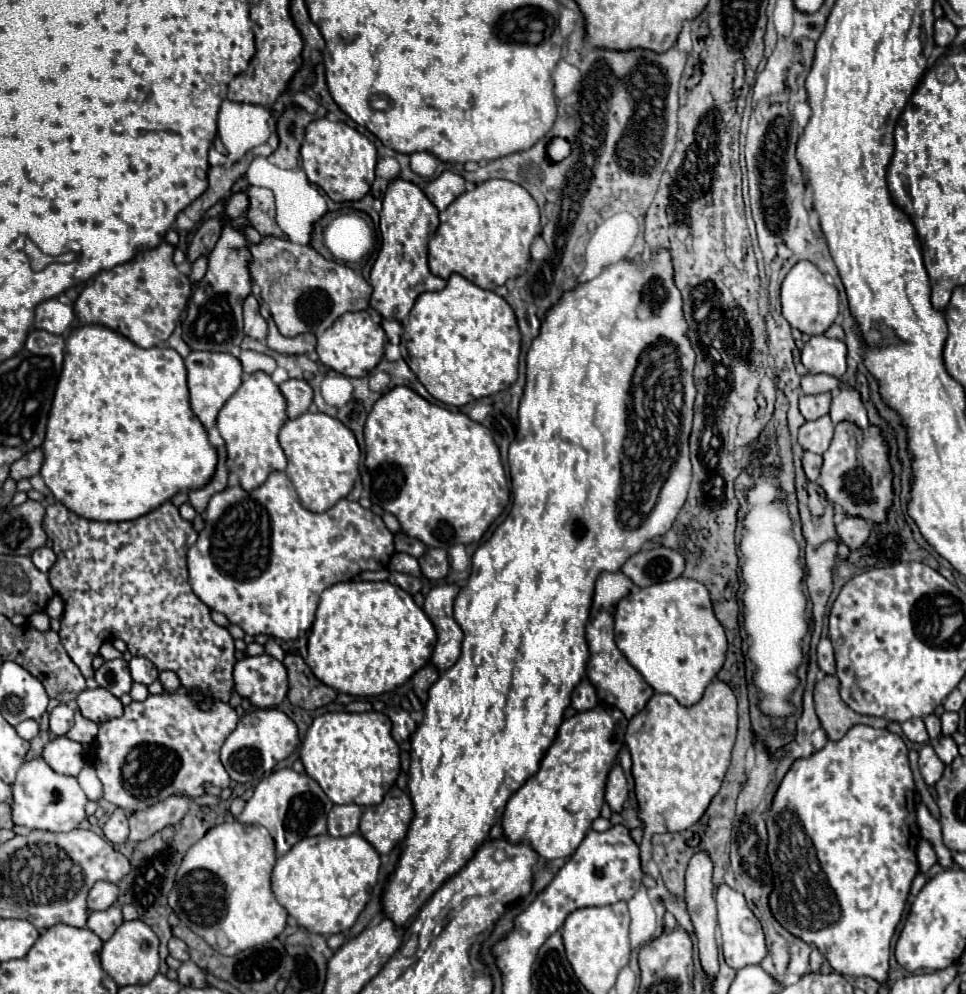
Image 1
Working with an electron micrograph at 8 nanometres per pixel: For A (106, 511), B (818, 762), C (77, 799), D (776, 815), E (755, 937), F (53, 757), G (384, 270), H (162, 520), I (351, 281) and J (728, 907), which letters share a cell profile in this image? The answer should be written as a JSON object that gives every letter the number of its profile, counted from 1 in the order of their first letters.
{"A":1,"B":2,"C":3,"D":2,"E":4,"F":5,"G":6,"H":7,"I":8,"J":4}

